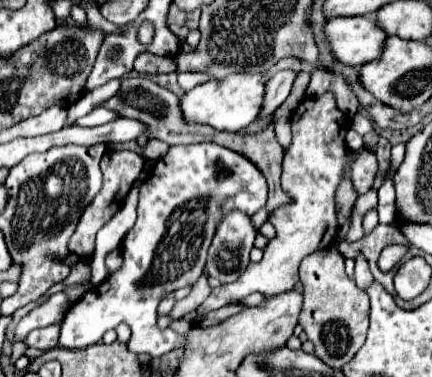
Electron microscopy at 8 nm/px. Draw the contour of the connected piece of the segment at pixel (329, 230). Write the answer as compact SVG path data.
M326 92L316 98L304 98L302 104L292 112L290 120L292 144L284 154L282 190L292 198L292 204L278 206L278 210L270 214L268 220L276 228L276 236L266 244L264 258L260 262L248 264L248 268L236 282L212 288L212 294L196 308L198 314L208 314L222 306L240 304L242 298L252 292L274 296L292 290L298 284L298 266L302 258L324 246L330 246L336 240L334 190L348 160L344 134L348 130L350 118L336 106L334 94Z

